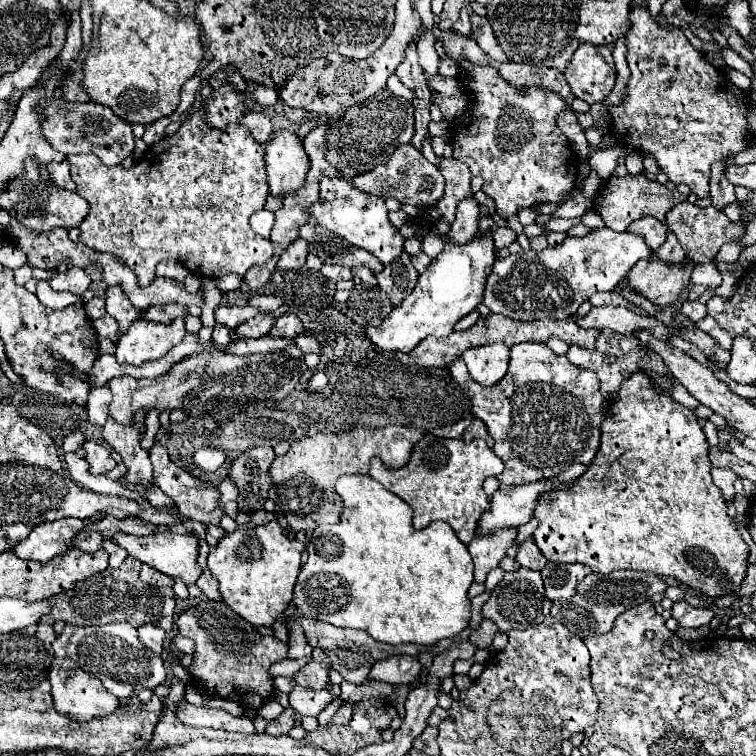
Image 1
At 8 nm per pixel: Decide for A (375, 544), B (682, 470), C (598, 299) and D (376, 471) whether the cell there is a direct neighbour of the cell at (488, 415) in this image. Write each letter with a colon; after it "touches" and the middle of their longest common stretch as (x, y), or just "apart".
A: apart
B: touches (600, 433)
C: apart
D: touches (500, 460)

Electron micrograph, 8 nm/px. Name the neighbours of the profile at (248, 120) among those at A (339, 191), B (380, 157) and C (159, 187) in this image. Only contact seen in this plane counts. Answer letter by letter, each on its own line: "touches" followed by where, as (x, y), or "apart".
A: apart
B: apart
C: touches (251, 134)

